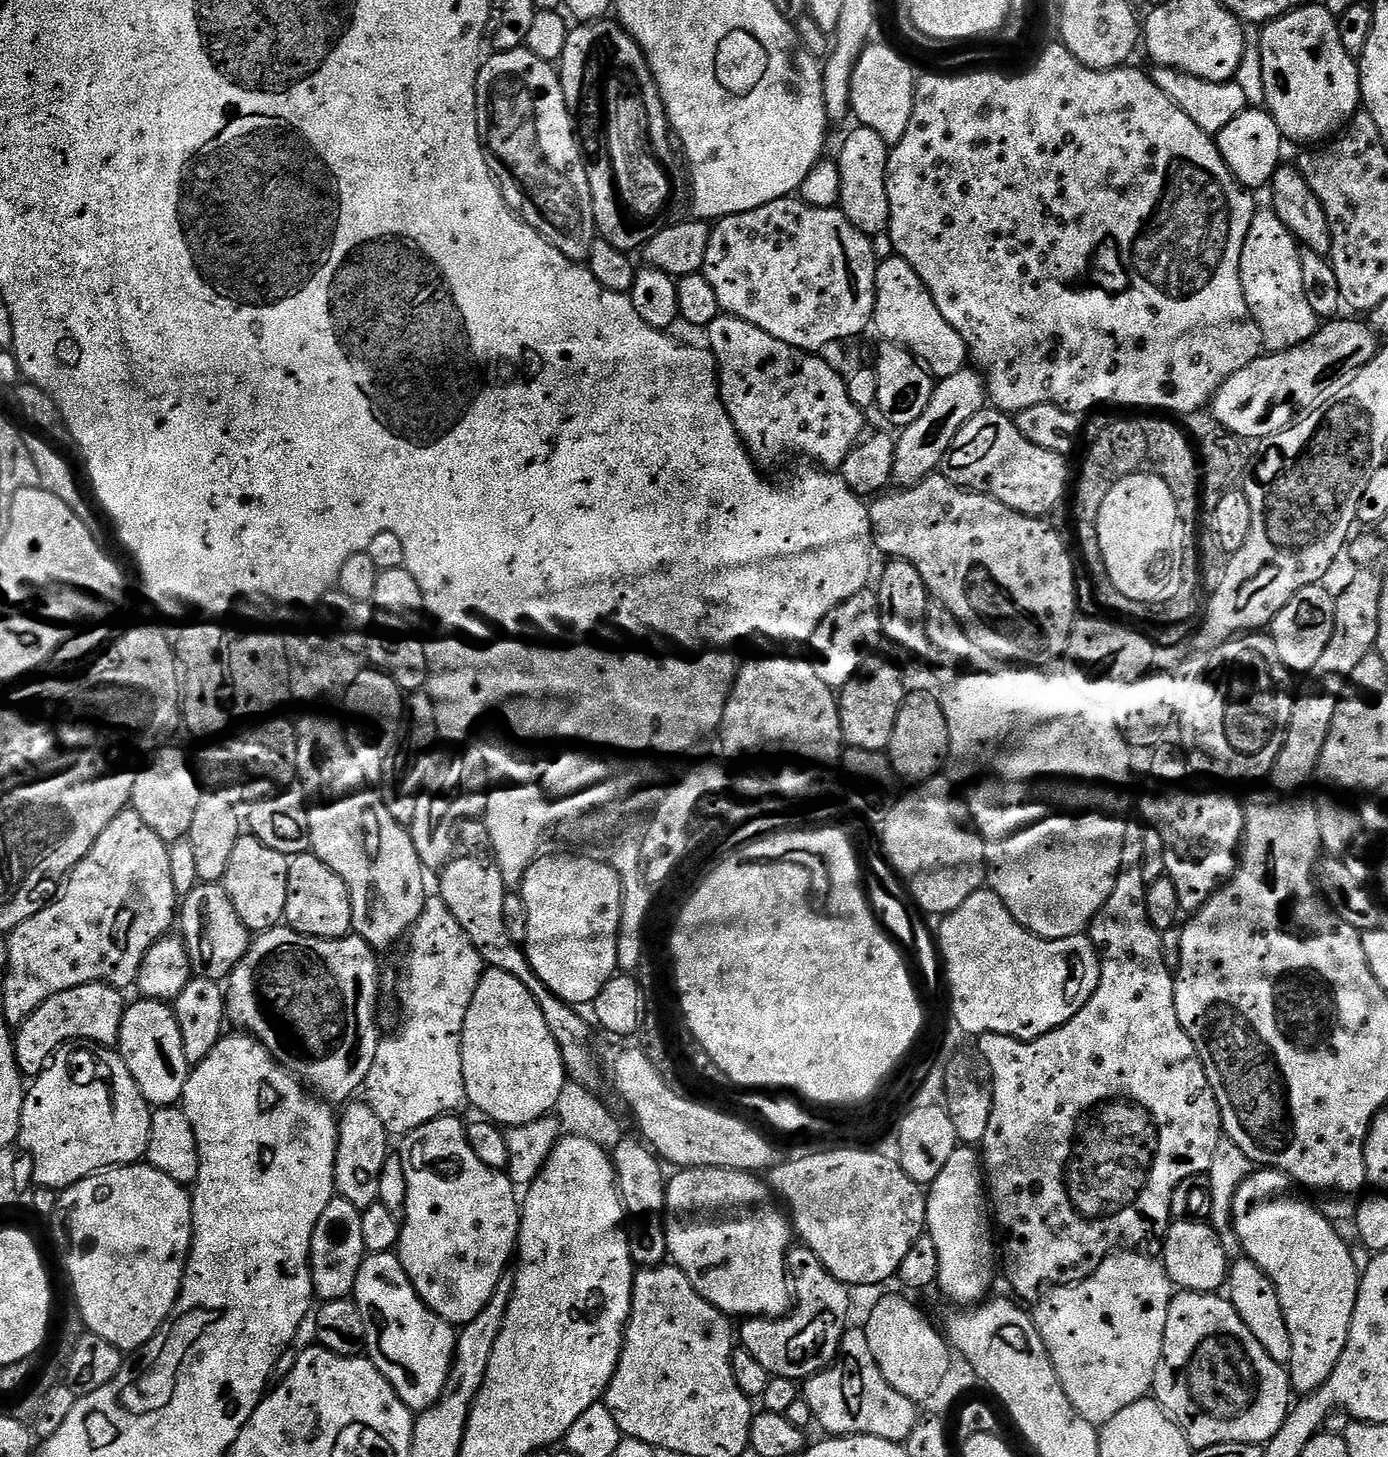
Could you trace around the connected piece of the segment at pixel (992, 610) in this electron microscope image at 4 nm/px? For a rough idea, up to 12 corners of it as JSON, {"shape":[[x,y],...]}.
{"shape":[[943,474],[870,504],[905,560],[1012,666],[1052,666],[1076,568],[1044,518]]}

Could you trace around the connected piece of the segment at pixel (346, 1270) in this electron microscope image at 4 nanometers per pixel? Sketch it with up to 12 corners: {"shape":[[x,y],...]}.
{"shape":[[334,1198],[312,1235],[312,1290],[355,1293],[361,1209]]}

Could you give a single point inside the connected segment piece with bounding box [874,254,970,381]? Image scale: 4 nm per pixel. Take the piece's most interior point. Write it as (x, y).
(906, 314)

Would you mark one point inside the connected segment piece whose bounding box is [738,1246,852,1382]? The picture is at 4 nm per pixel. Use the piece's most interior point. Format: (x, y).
(799, 1346)

